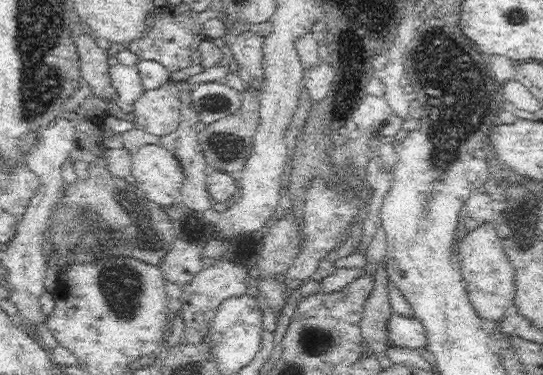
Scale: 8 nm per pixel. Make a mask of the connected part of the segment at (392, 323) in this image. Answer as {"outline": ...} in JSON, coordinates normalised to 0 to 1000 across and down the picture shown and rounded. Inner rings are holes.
{"outline":[[[716,821],[716,843],[709,853],[709,877],[716,915],[740,925],[759,925],[766,931],[783,928],[783,877],[777,859],[768,845],[746,845],[726,835]]]}

